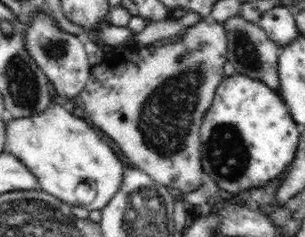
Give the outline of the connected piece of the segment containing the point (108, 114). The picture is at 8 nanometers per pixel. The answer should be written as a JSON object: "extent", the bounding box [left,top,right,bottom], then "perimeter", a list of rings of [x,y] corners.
{"extent":[79,19,227,195],"perimeter":[[[203,19],[185,31],[179,40],[160,47],[114,47],[104,53],[101,63],[91,68],[85,88],[79,93],[83,101],[79,112],[90,117],[92,125],[106,133],[133,166],[140,167],[156,183],[180,189],[182,195],[196,191],[203,184],[201,123],[218,85],[225,78],[223,67],[227,61],[226,30],[220,23]]]}

